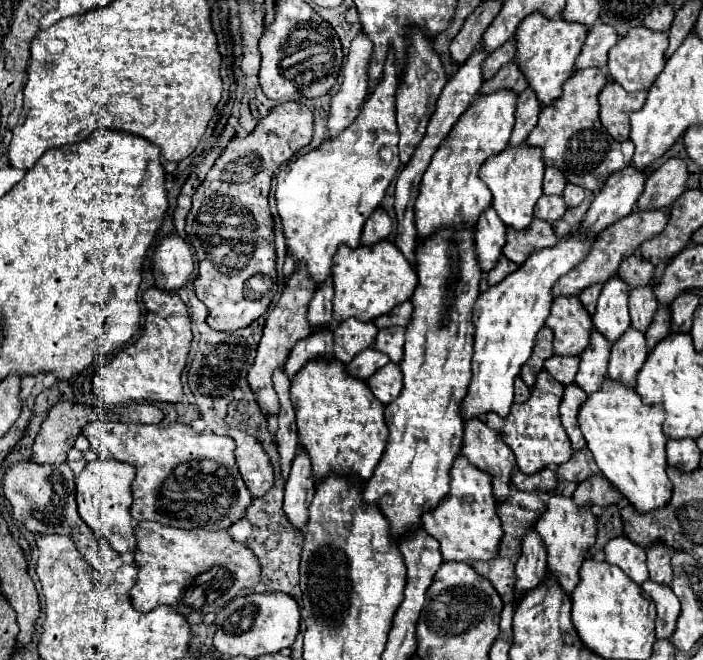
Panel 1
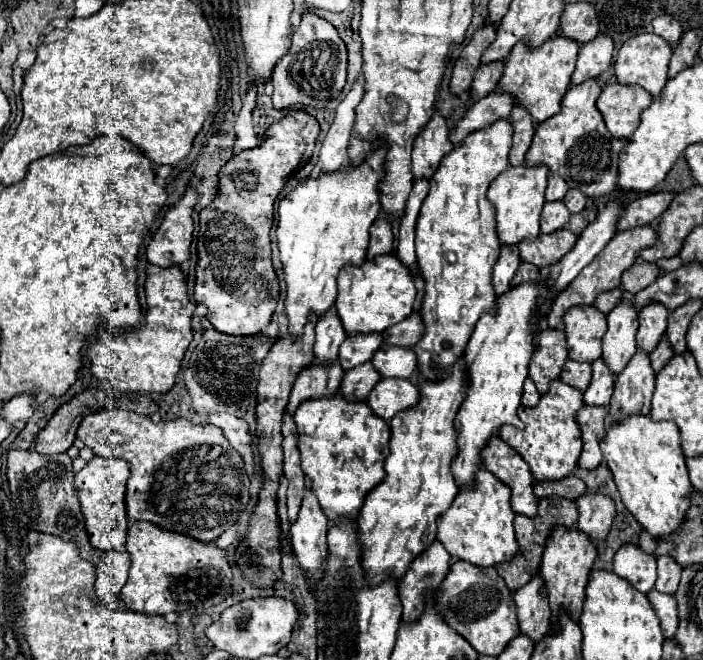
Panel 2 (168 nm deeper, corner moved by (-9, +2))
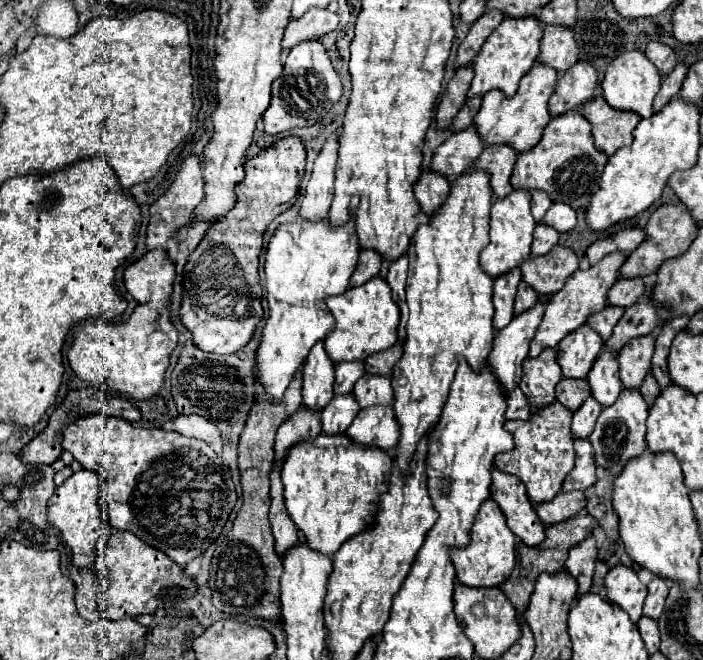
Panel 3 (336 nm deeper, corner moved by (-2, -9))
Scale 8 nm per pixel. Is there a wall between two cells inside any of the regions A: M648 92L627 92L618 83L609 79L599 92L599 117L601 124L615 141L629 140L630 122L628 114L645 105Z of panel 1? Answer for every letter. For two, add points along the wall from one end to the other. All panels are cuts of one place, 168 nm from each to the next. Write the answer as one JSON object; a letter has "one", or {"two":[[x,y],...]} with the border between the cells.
{"A":"one"}

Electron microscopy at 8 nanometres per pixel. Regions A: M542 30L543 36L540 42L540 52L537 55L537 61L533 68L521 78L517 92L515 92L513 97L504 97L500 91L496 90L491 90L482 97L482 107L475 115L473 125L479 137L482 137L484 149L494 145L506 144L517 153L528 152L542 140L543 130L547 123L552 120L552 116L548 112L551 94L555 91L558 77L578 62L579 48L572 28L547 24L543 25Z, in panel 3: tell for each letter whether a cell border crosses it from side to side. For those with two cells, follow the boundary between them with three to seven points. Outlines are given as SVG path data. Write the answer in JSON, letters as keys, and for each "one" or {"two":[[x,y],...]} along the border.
{"A":{"two":[[536,63],[542,63],[551,67],[559,75]]}}

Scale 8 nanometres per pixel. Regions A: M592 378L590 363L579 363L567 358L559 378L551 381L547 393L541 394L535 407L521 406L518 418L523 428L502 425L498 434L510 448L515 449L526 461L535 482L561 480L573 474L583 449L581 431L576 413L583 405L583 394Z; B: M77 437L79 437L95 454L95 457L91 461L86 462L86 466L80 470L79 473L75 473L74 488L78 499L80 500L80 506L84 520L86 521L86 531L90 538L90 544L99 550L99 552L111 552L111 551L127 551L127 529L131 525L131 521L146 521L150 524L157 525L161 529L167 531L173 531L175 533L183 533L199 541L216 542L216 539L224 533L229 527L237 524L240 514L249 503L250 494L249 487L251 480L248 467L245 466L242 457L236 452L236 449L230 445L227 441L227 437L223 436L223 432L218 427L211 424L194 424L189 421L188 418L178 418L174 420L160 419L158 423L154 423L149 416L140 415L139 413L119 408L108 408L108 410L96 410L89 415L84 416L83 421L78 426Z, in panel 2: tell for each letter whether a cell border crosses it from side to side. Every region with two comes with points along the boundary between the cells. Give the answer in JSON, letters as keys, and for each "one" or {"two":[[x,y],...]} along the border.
{"A":{"two":[[558,378],[573,386],[582,394]]},"B":{"two":[[95,455],[121,457],[129,465],[130,474],[126,481],[125,511],[130,521]]}}

